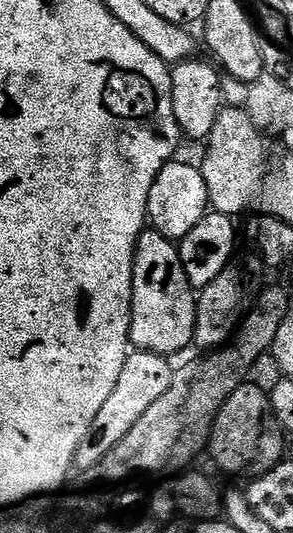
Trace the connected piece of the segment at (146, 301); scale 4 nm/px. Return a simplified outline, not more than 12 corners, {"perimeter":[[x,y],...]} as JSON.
{"perimeter":[[135,242],[131,347],[195,341],[197,291],[178,246]]}

